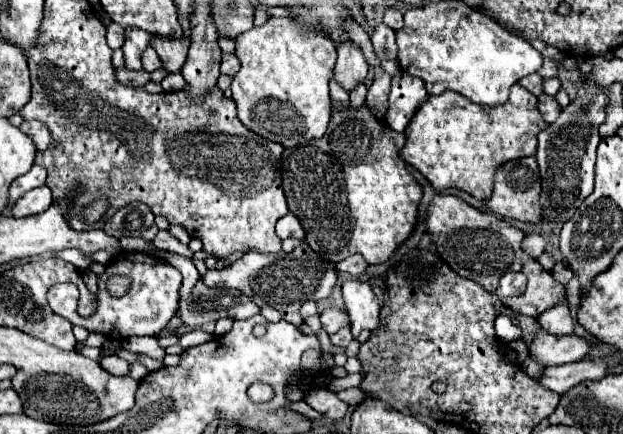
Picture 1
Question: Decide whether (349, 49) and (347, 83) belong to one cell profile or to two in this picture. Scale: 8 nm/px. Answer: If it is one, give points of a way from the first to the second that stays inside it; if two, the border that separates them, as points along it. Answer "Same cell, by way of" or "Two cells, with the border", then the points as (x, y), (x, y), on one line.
Same cell, by way of (349, 65)

